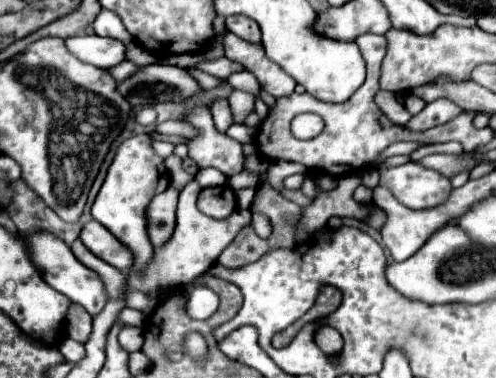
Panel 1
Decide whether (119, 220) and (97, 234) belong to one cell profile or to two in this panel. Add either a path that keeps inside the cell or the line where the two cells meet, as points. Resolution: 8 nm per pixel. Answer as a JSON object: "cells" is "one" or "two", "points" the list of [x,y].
{"cells":"two","points":[[94,219],[104,225],[106,229],[109,229],[126,247],[133,251],[135,257],[131,270]]}

